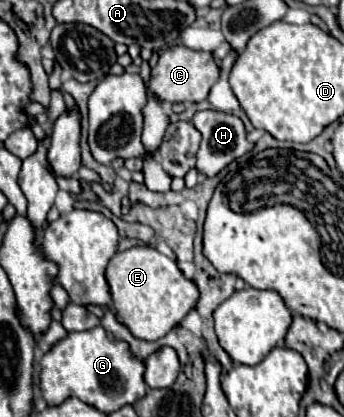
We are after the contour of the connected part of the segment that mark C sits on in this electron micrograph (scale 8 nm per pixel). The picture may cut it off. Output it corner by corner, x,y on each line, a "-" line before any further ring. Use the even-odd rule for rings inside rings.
174,45
168,47
156,67
152,67
152,75
148,81
148,95
156,97
158,101
168,101
168,103
196,103
196,101
204,101
208,97
210,87
218,81
220,77
220,69
212,57
212,53
204,53
204,51
192,51
184,45

